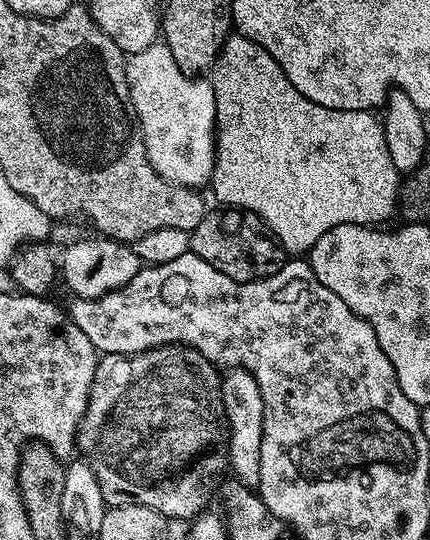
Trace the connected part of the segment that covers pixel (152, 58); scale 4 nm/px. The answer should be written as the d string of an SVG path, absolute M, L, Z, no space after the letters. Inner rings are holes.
M156 42L148 46L148 50L129 53L126 81L138 119L138 129L142 131L148 162L152 162L156 174L160 174L170 184L179 184L185 188L198 190L209 185L216 151L216 98L209 79L187 76L184 70L180 70L180 66L176 66L172 50L168 50L164 42Z

